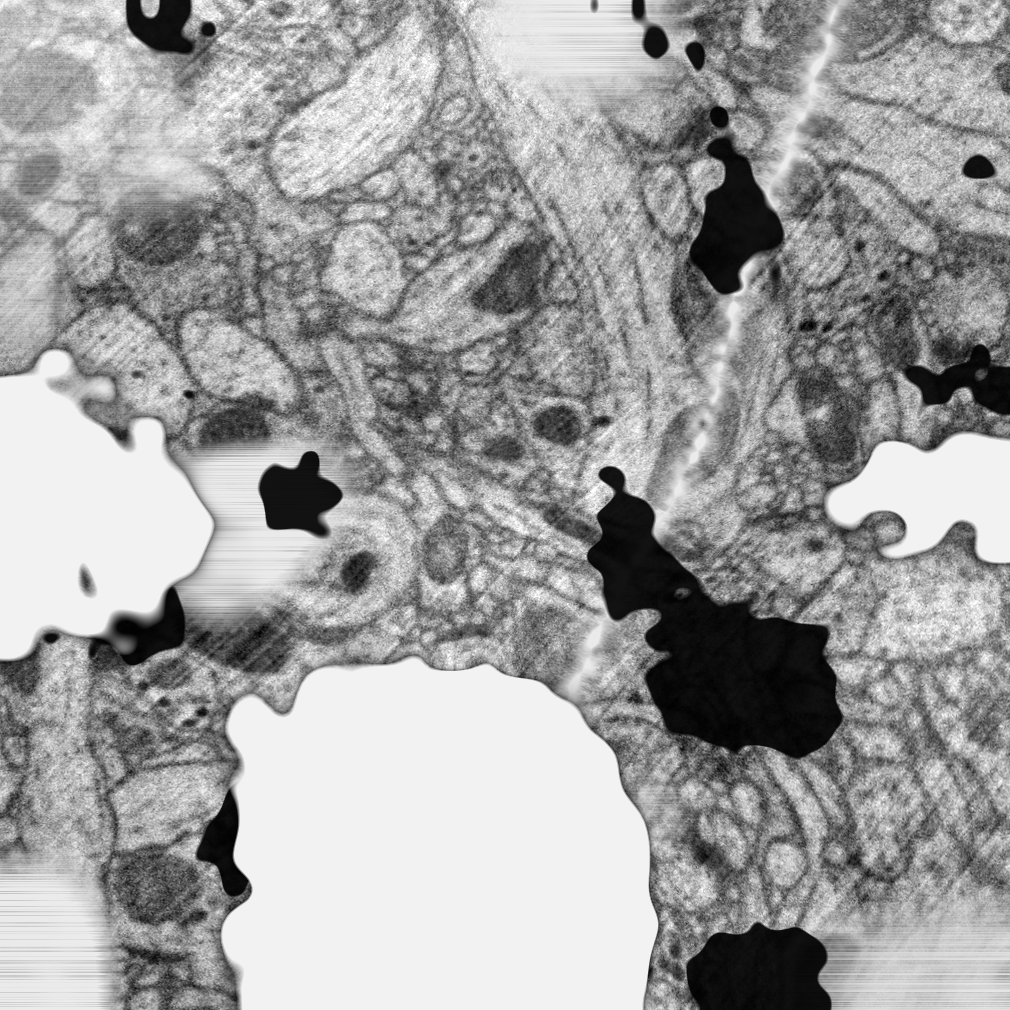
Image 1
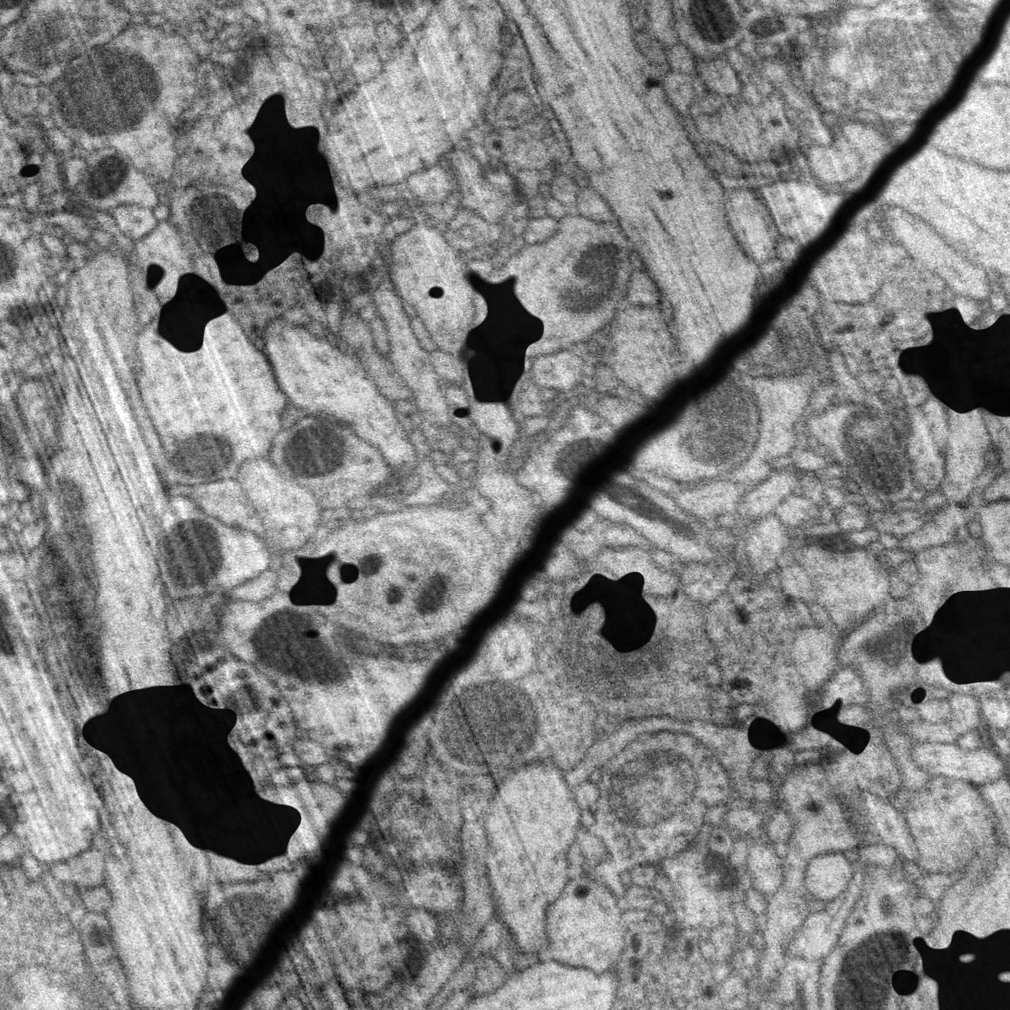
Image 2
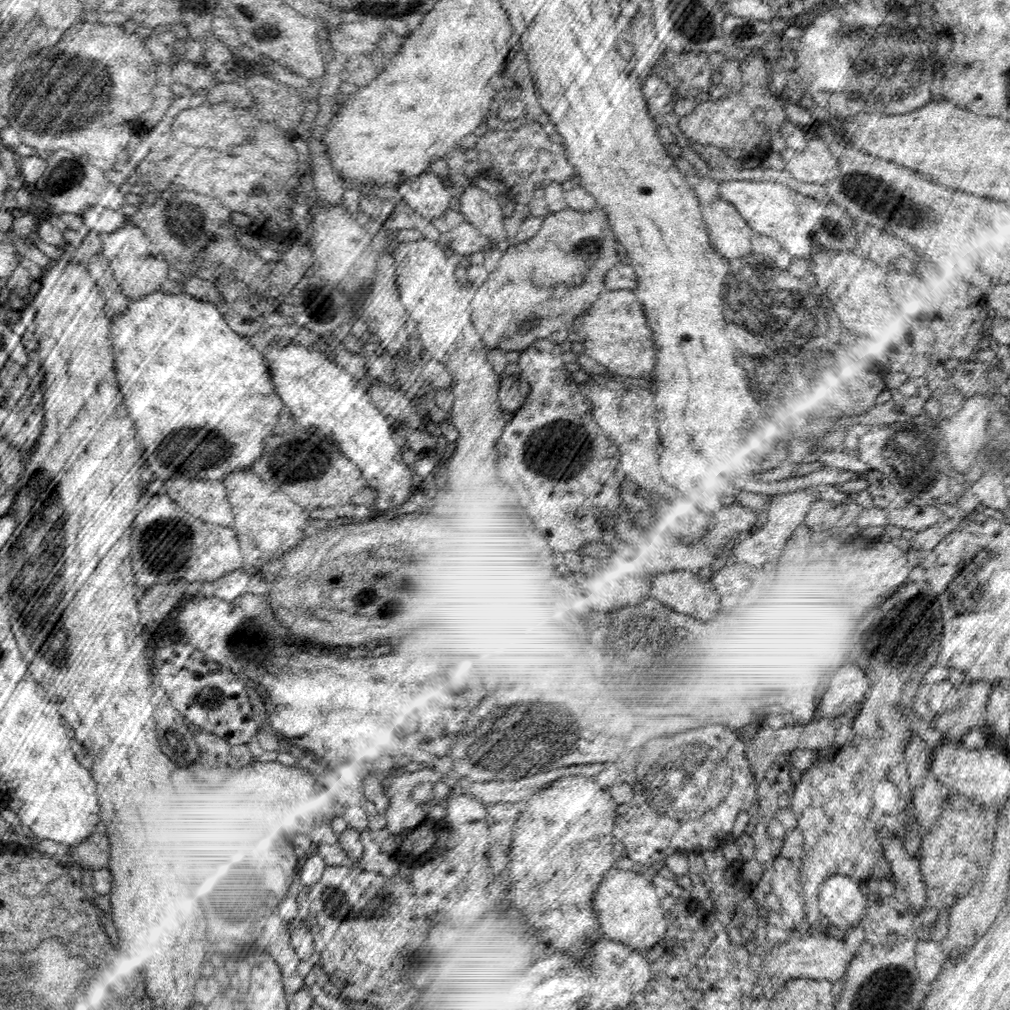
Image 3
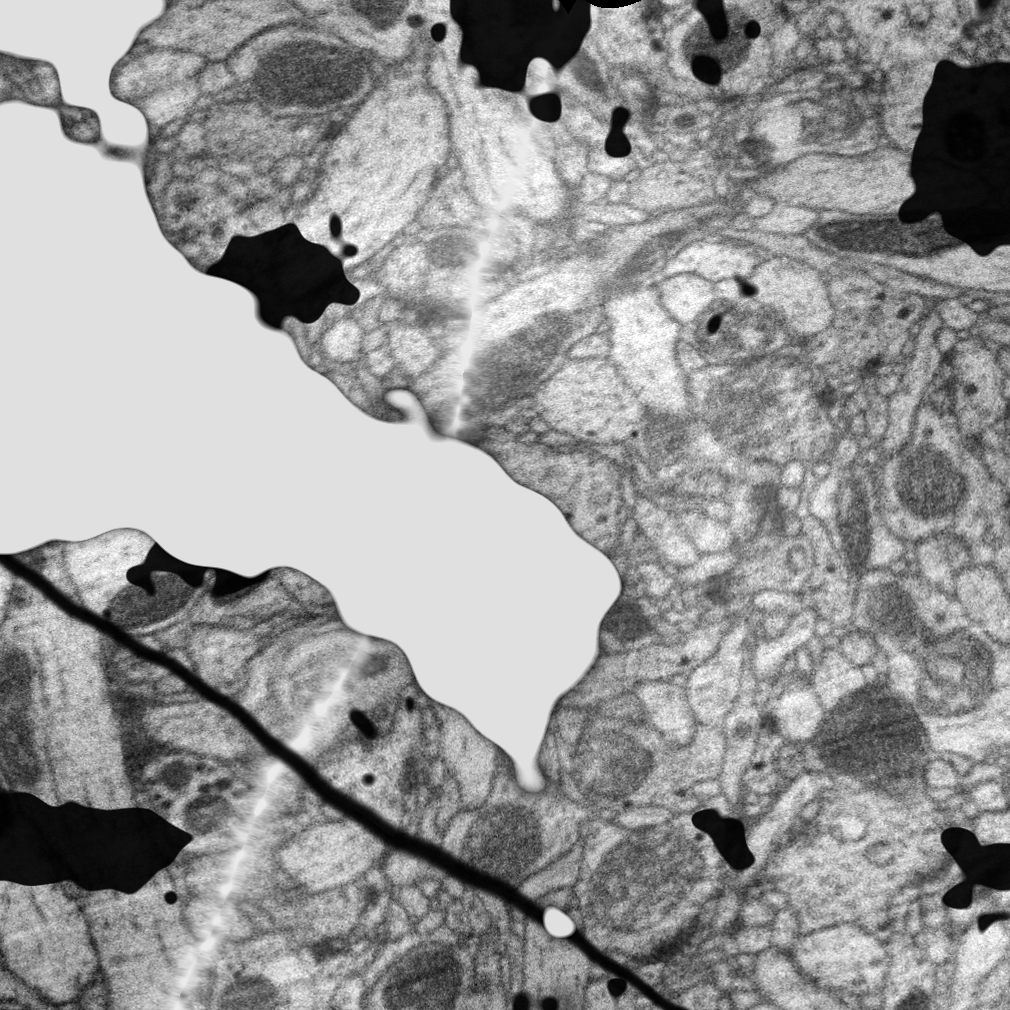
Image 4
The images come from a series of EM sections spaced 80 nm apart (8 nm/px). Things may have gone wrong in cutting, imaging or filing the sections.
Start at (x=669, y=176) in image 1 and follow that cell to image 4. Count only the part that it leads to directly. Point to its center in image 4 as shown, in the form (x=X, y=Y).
(x=688, y=295)

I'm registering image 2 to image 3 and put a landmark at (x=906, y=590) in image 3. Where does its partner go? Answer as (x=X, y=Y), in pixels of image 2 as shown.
(x=889, y=608)

